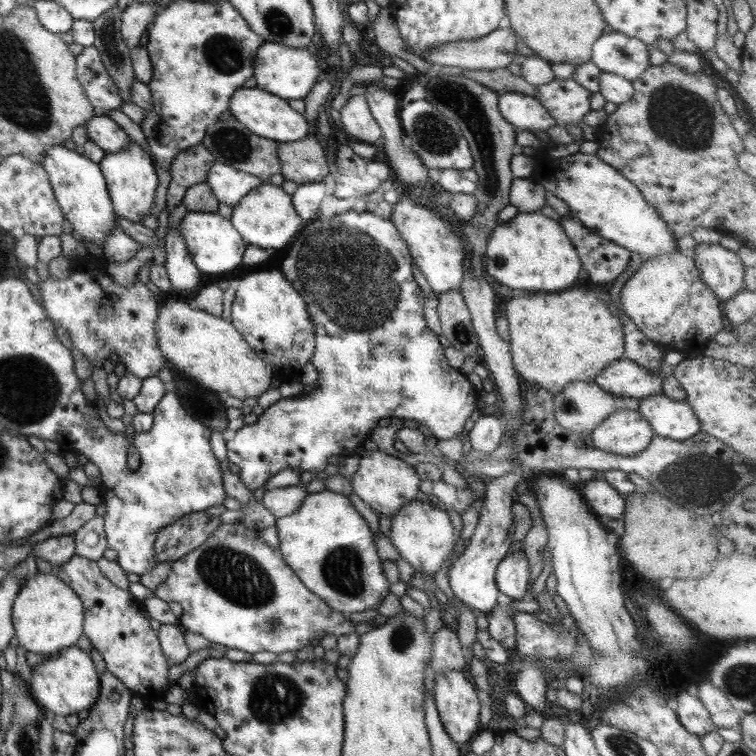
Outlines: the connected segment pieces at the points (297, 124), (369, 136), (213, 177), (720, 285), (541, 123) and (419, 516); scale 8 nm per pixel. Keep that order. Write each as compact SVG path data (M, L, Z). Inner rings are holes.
M240 87L230 98L230 110L238 122L242 122L256 136L275 140L278 143L294 142L308 135L308 123L287 101L258 87Z
M363 92L351 94L348 103L340 110L340 120L356 141L372 144L382 140L380 125L372 116Z
M215 161L207 176L208 186L220 203L234 207L264 181L249 172L239 171L228 164Z
M697 243L693 259L700 278L720 300L730 300L745 288L743 280L746 266L738 253L719 243Z
M520 92L501 93L499 111L516 129L532 134L538 130L548 132L557 124L557 120L542 106L538 98Z
M420 498L402 507L391 519L391 533L388 537L391 543L398 549L403 558L415 570L423 574L435 576L436 572L444 566L446 560L454 558L456 555L451 552L458 552L454 541L454 526L450 521L448 512L438 509L424 498Z

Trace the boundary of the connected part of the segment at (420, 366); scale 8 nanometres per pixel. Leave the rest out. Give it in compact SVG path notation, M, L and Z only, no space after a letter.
M347 211L341 215L334 215L326 222L316 220L312 224L304 223L299 229L295 238L290 242L292 248L288 252L288 256L282 262L282 274L292 283L296 292L302 296L308 312L311 323L314 327L315 336L315 352L310 360L310 364L314 365L318 374L318 382L312 392L304 395L294 396L291 398L282 398L276 404L265 409L263 414L258 416L258 420L250 426L245 425L240 428L235 436L227 440L227 457L229 464L238 466L239 477L242 484L254 492L266 485L266 481L272 478L277 472L291 468L292 470L302 470L304 472L319 472L323 471L330 460L330 456L345 456L349 457L358 452L362 444L370 436L372 428L379 425L379 421L383 418L398 418L401 420L415 420L419 425L424 425L434 436L436 440L454 439L460 437L460 434L465 430L465 422L473 412L478 410L477 404L479 401L479 392L470 384L467 376L460 370L453 368L444 356L444 347L438 341L438 335L434 333L424 319L424 293L420 289L418 283L414 279L414 263L408 250L407 244L398 234L396 227L392 221L378 217L374 212L364 211L356 213L356 211Z

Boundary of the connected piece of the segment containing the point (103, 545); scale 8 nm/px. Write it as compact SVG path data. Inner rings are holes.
M96 516L85 523L75 533L75 551L78 556L88 558L88 560L100 560L104 550L109 548L105 533L104 517Z

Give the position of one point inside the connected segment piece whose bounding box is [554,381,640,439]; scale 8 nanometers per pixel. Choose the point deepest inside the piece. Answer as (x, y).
(581, 407)

